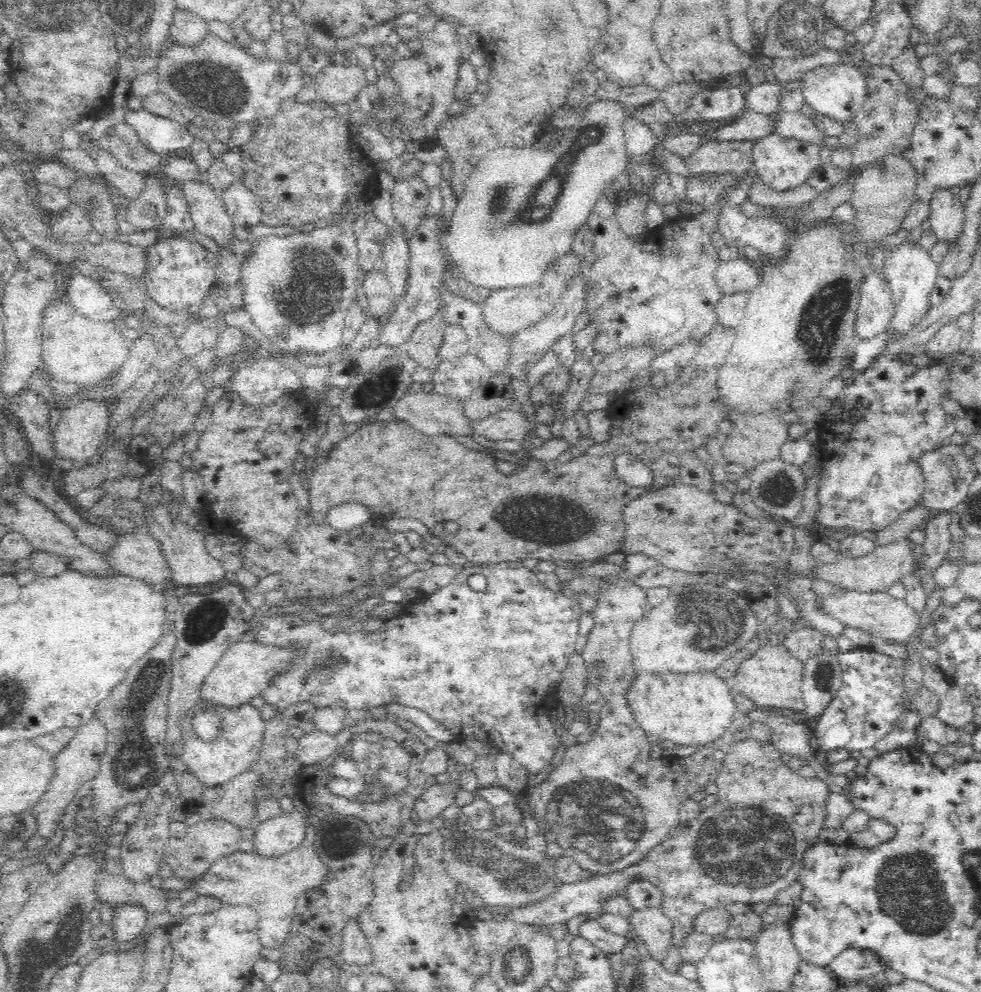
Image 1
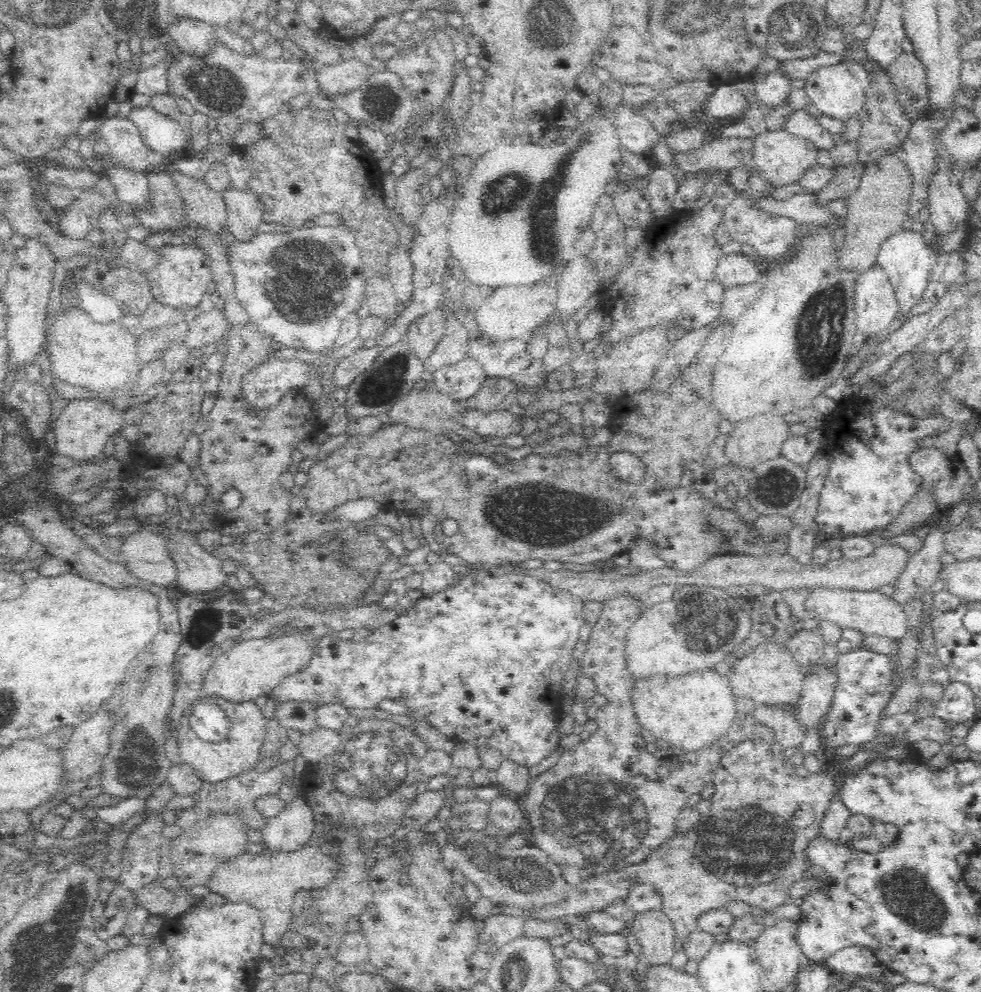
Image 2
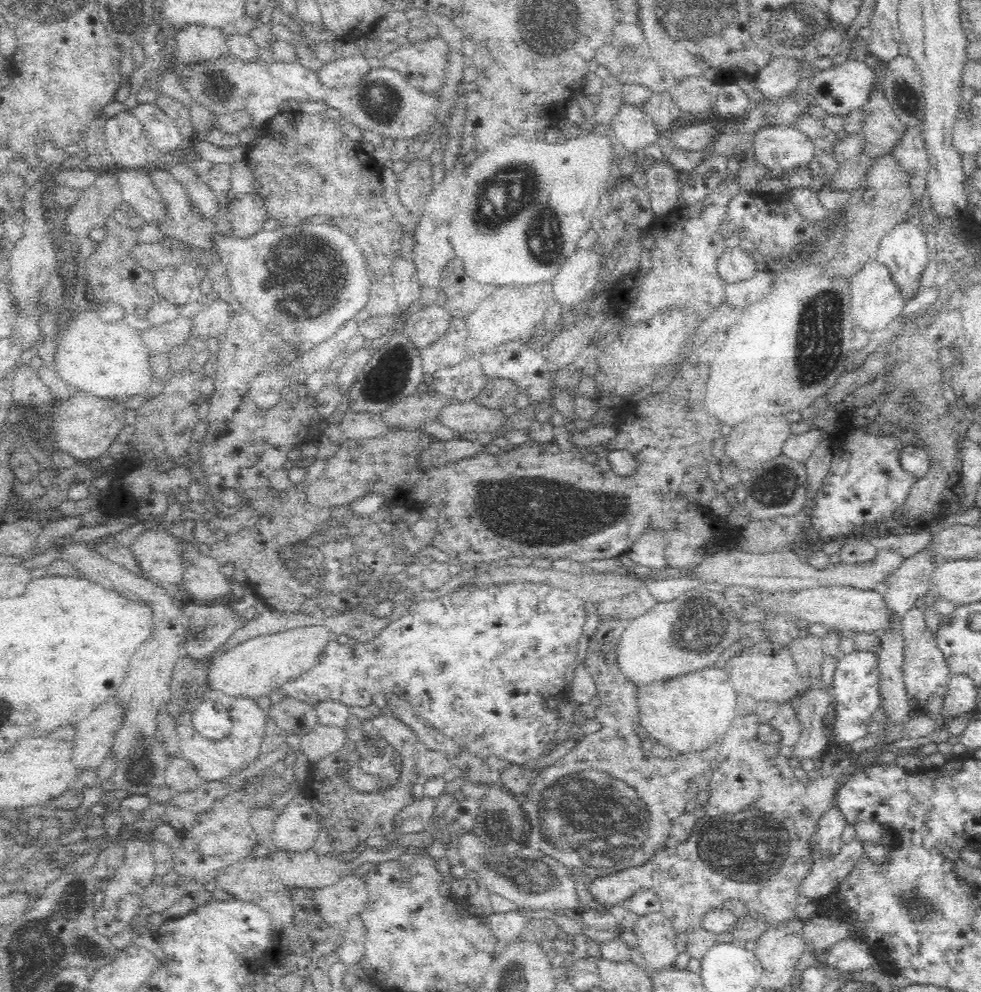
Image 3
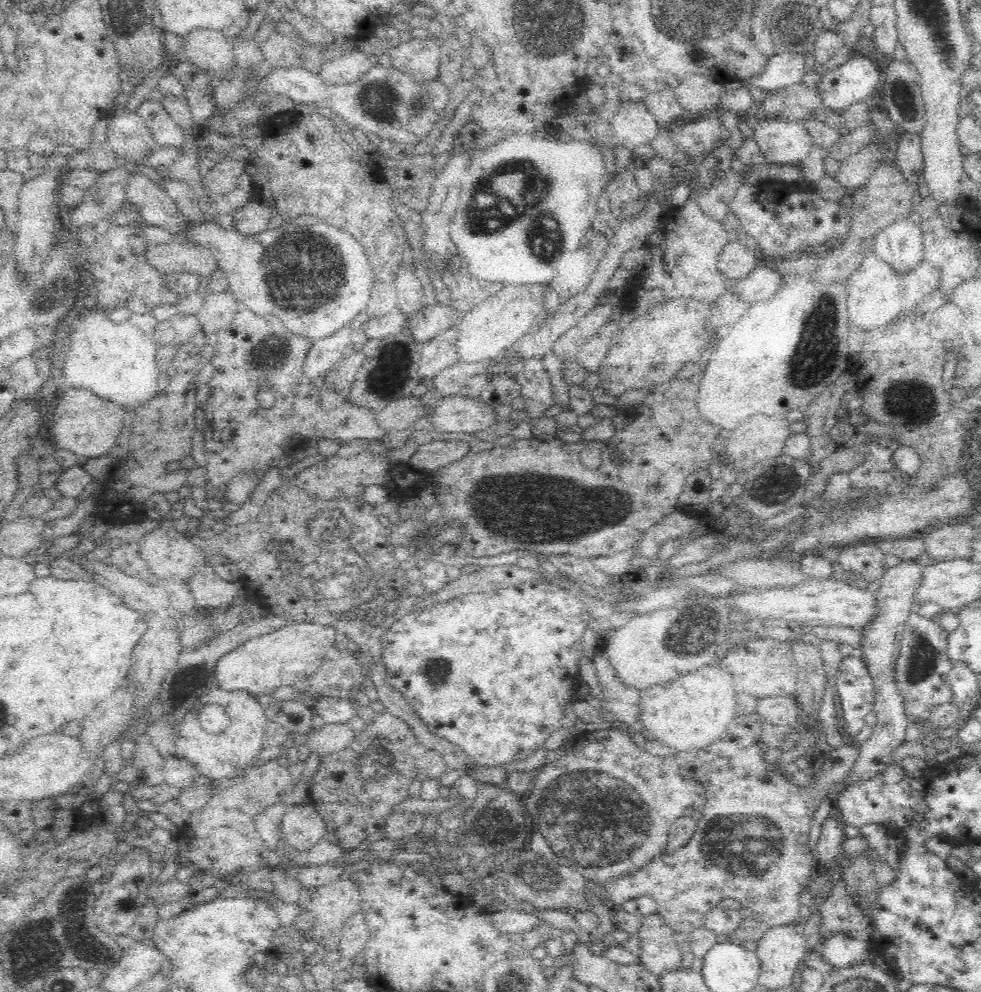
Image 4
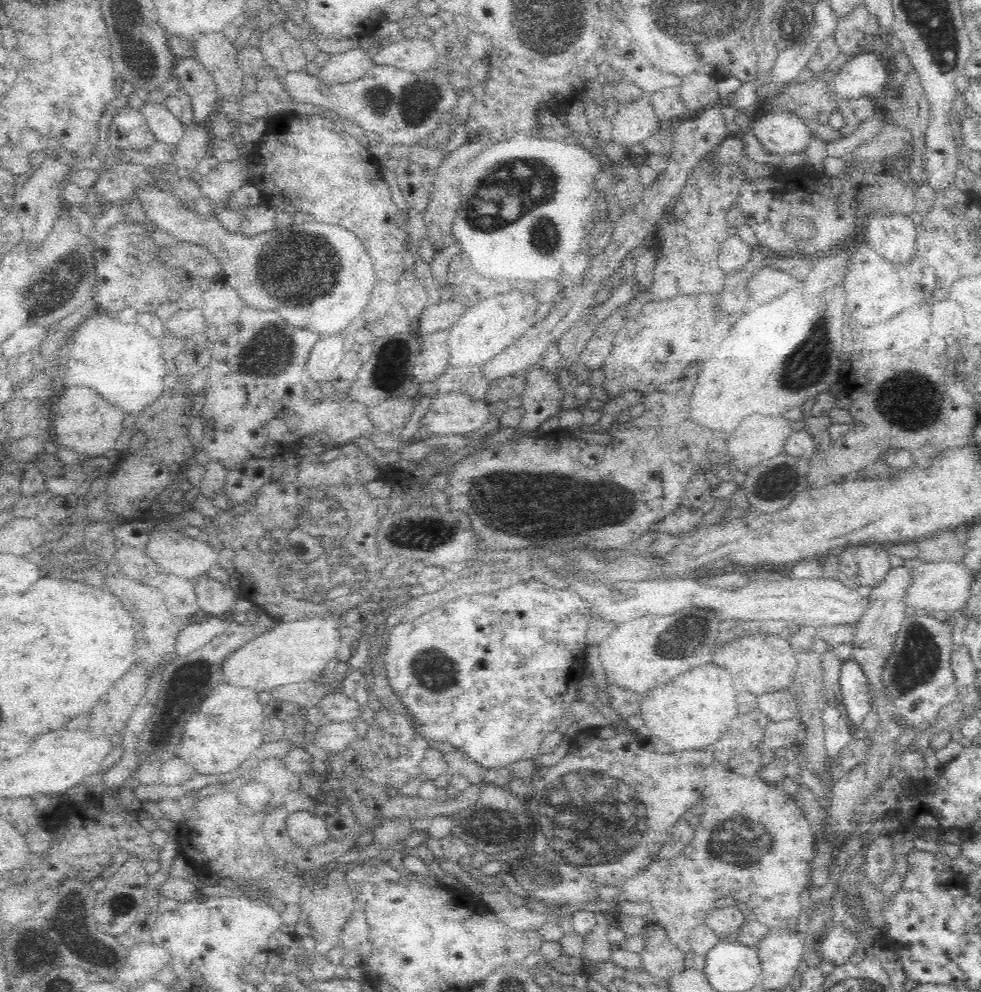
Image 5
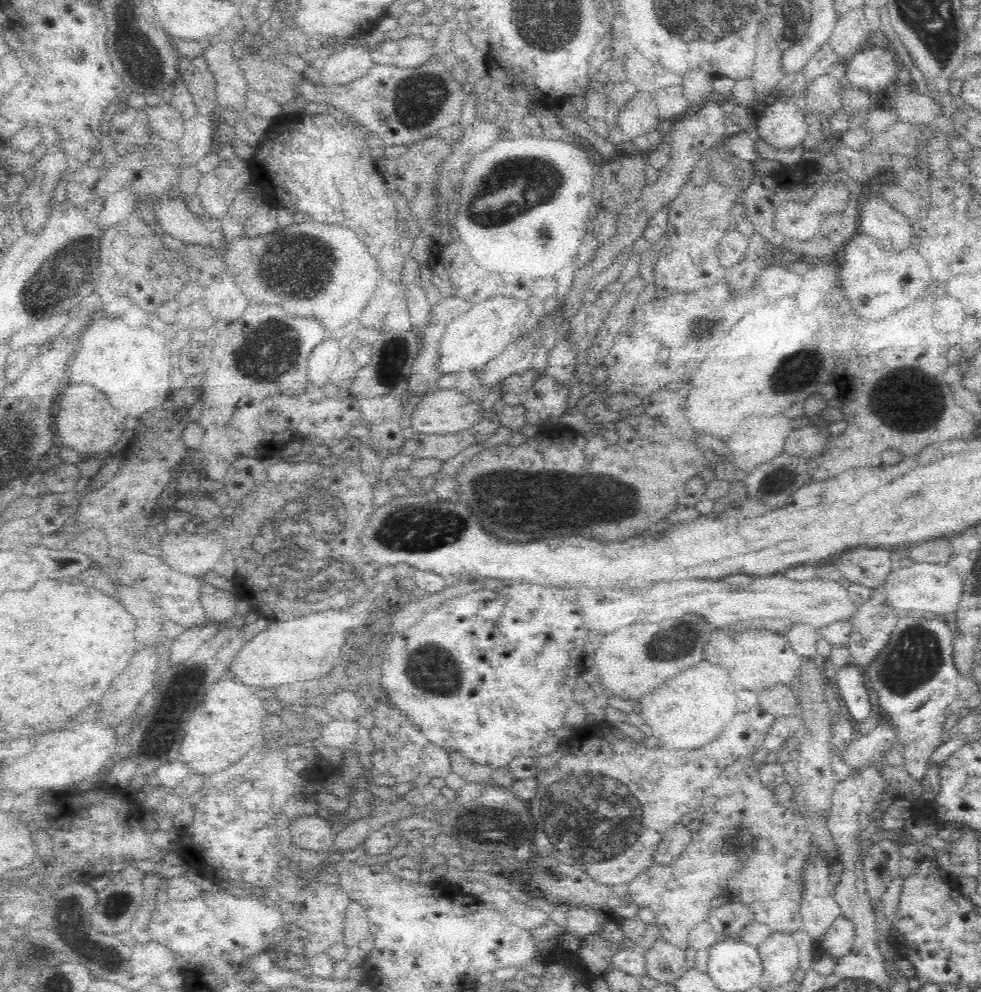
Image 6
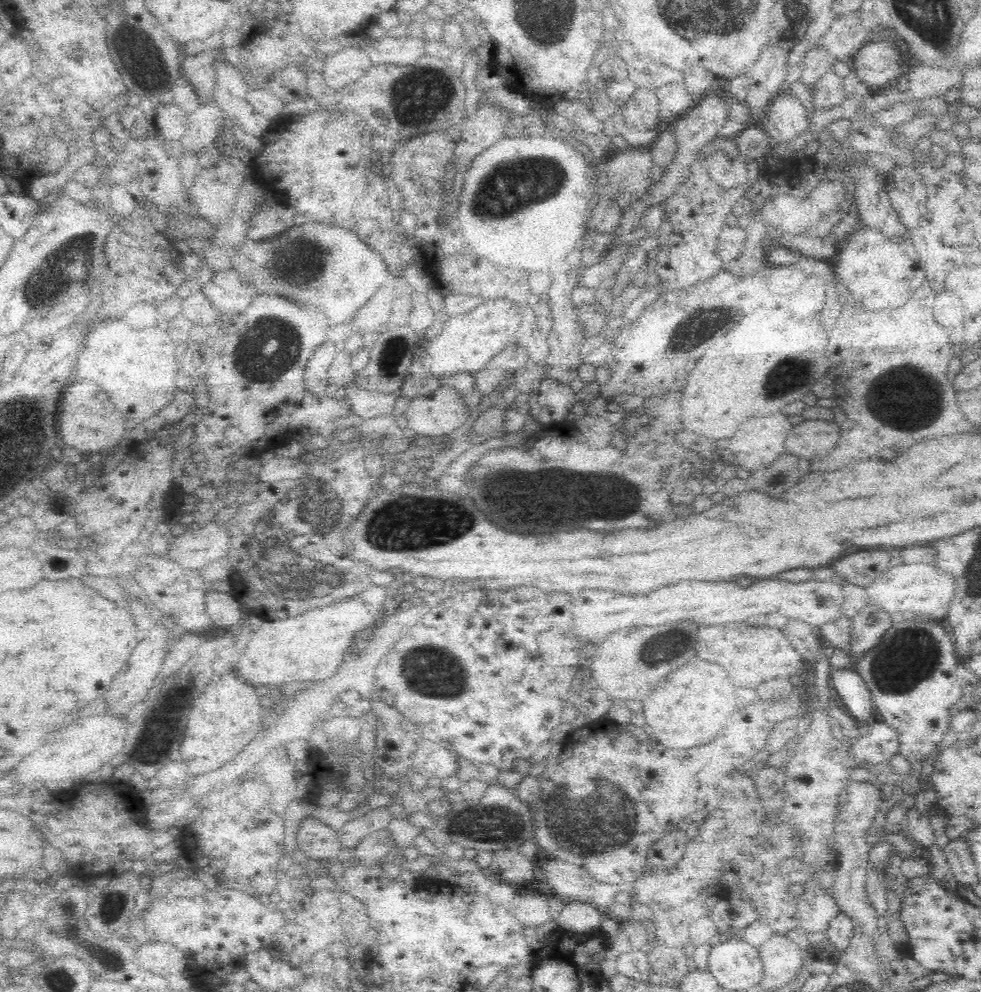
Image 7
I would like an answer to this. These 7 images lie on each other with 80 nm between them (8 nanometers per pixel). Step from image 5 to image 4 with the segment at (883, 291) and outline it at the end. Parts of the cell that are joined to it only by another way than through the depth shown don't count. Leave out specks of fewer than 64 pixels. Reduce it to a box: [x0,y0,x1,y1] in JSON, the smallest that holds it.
[846,252,938,330]

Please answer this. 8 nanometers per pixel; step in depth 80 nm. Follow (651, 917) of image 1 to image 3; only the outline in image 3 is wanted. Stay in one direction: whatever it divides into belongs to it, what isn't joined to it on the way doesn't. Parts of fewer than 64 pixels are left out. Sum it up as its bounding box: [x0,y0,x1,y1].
[634,912,680,972]

